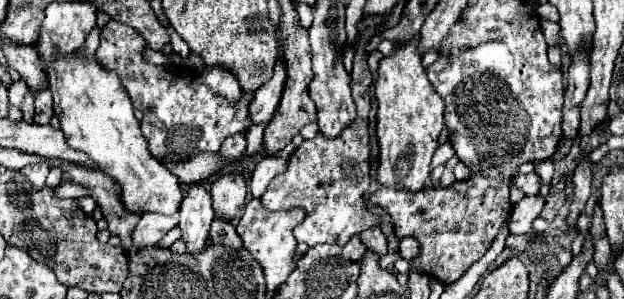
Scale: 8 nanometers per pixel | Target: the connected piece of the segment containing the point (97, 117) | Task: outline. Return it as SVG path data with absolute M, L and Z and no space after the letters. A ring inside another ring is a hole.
M66 54L56 60L42 64L48 82L50 92L54 98L54 112L60 118L60 126L66 134L66 140L74 150L80 150L88 154L100 170L104 170L108 176L112 176L122 186L122 200L126 210L134 210L134 214L144 212L158 212L158 214L174 214L178 212L178 206L182 202L182 190L174 174L170 174L150 152L146 146L146 140L140 132L140 122L134 116L134 106L130 102L130 96L126 94L120 78L112 70L104 70L100 62L94 56L80 56L80 54Z

